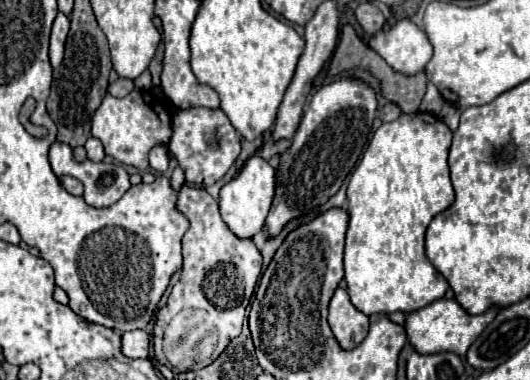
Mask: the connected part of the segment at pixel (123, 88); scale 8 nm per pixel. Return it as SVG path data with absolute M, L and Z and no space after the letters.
M117 79L115 83L109 85L109 93L113 97L127 97L135 89L135 83L131 79Z

